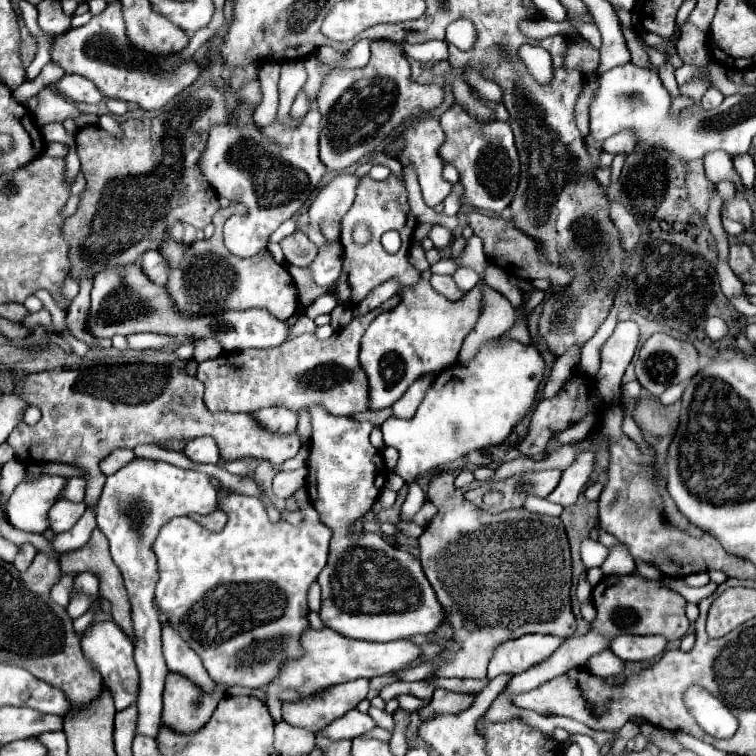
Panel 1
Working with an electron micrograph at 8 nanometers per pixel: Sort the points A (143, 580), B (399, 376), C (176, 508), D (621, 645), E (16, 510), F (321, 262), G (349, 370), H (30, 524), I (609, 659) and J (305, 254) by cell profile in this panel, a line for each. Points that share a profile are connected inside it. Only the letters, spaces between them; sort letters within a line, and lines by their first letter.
A C
B
D
E H
F
G
I
J

